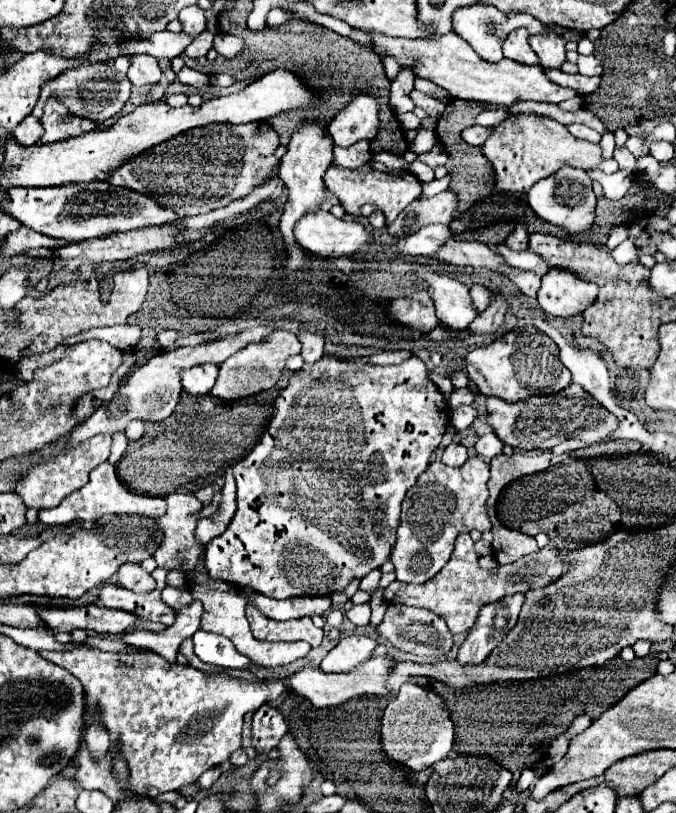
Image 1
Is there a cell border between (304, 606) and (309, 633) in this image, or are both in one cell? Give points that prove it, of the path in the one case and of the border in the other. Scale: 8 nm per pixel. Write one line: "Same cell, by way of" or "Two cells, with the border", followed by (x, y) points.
Two cells, with the border (248, 602), (255, 604), (264, 616), (271, 619), (279, 621), (303, 617), (312, 619)

